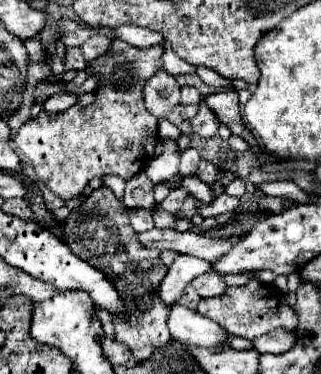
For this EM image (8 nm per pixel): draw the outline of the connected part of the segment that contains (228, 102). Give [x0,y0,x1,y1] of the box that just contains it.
[205,91,257,149]

